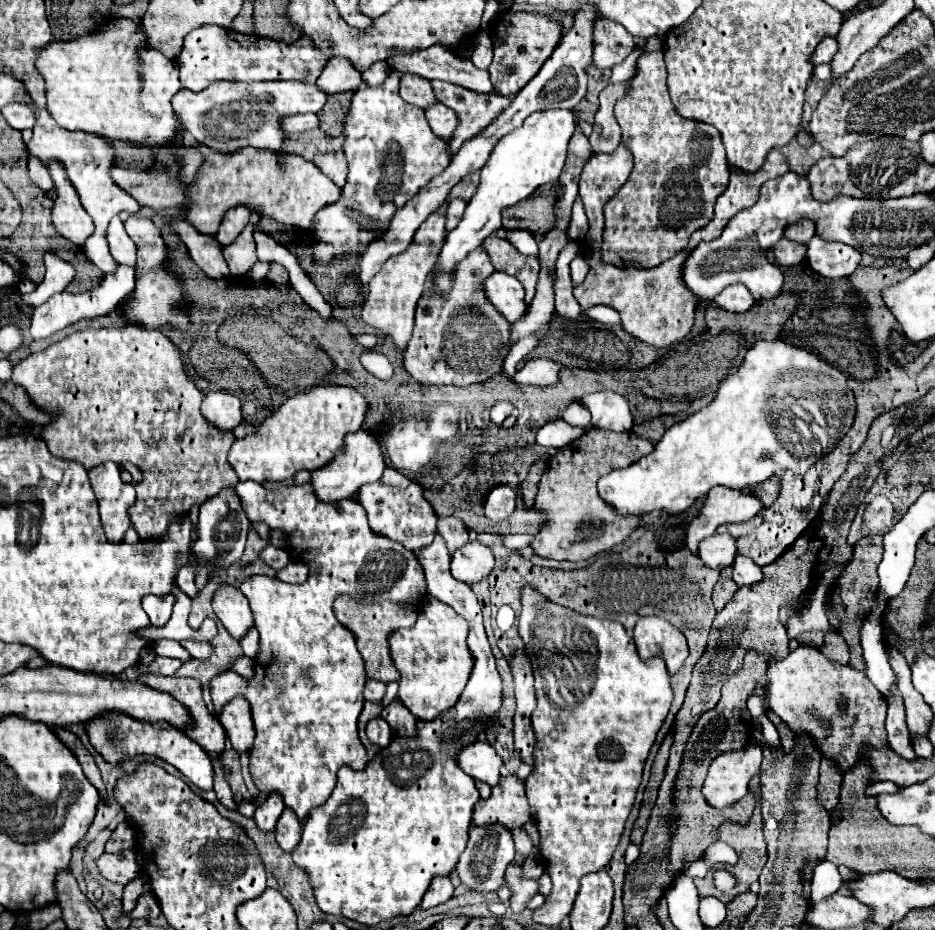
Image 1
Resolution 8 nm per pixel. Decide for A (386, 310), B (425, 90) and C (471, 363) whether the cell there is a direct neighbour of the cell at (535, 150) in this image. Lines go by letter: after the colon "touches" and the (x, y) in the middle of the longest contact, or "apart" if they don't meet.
A: touches (435, 263)
B: apart
C: touches (456, 271)

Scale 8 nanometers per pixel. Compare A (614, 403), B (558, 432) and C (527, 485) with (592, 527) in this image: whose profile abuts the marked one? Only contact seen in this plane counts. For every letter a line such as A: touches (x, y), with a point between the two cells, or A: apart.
A: touches (609, 429)
B: touches (572, 442)
C: touches (537, 485)

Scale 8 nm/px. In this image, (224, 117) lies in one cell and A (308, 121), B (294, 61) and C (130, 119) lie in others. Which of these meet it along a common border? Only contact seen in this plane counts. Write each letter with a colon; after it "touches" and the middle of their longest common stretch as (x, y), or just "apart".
A: touches (293, 115)
B: touches (247, 81)
C: touches (174, 110)

